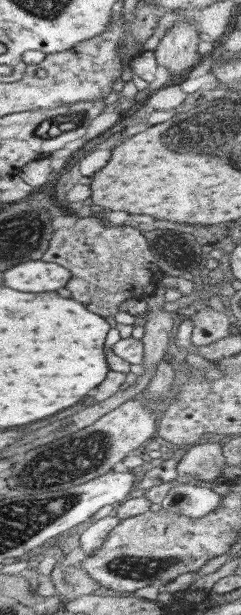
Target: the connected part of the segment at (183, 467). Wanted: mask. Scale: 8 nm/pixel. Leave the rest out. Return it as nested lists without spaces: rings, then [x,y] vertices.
[[[218,438],[214,443],[201,442],[181,453],[176,465],[177,477],[194,477],[201,481],[213,481],[221,477],[225,458]]]

